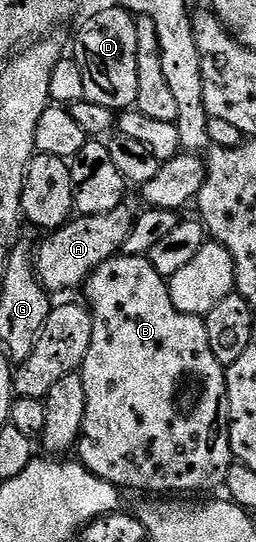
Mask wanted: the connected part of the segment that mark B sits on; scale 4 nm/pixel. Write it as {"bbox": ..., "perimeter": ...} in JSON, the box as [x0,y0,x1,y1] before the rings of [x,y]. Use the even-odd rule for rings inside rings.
{"bbox":[78,254,234,496],"perimeter":[[[139,254],[117,256],[103,262],[88,277],[88,281],[82,287],[82,293],[88,297],[86,305],[92,312],[92,339],[84,365],[78,371],[86,388],[84,428],[78,443],[79,461],[102,480],[125,491],[149,490],[147,493],[152,496],[164,496],[169,492],[176,496],[192,496],[195,495],[192,494],[195,490],[216,490],[219,486],[221,489],[227,483],[228,473],[234,464],[228,435],[228,380],[225,367],[221,366],[214,352],[210,352],[210,336],[206,336],[204,318],[178,312],[178,308],[174,308],[174,300],[170,300],[167,281],[156,271],[148,257]]]}

